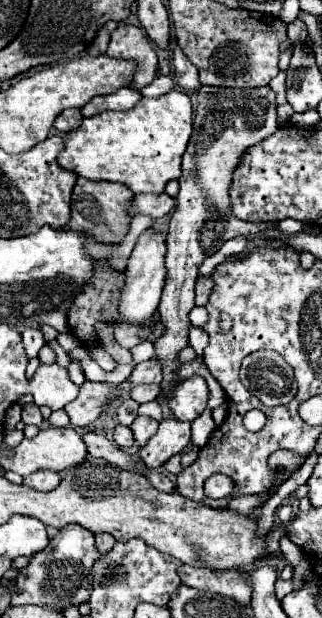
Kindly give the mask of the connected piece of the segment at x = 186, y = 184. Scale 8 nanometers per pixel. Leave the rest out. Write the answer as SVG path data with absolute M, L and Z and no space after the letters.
M202 86L196 92L196 114L194 114L194 132L190 138L190 144L184 152L184 162L182 162L182 176L180 176L180 192L174 198L178 206L174 206L172 218L170 218L170 230L166 234L166 284L162 290L162 300L158 306L160 312L160 320L166 326L164 334L154 342L156 348L156 356L162 362L162 372L164 372L164 380L162 380L162 388L166 386L174 386L176 376L174 370L180 364L176 360L176 354L188 346L188 312L194 308L194 284L196 284L196 276L198 276L198 268L202 264L204 258L212 256L218 246L230 238L236 236L252 237L256 235L262 228L266 228L268 224L277 224L277 222L251 223L244 222L234 218L230 204L228 204L228 186L230 186L230 174L234 172L234 166L238 166L240 156L246 152L246 148L258 144L262 138L274 134L274 130L278 128L278 120L276 120L276 92L270 86L260 86L260 88L216 88L216 86Z

